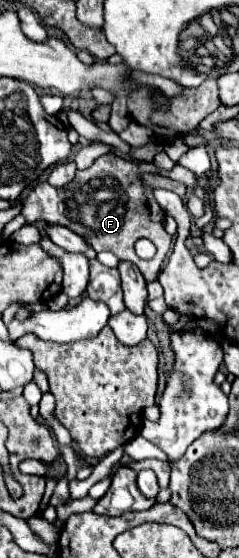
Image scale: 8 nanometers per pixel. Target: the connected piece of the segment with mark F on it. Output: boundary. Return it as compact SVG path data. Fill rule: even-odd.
M107 153L107 155L101 155L89 169L77 171L75 179L65 189L55 189L49 183L37 183L31 189L31 193L25 197L21 215L25 217L27 223L43 221L49 225L65 225L71 231L85 237L87 243L97 253L111 251L119 259L135 263L147 281L155 281L165 255L173 247L173 239L163 229L163 223L161 223L163 213L155 211L153 215L147 205L147 201L151 199L151 189L143 187L139 179L141 173L145 171L163 173L175 181L181 181L183 185L197 185L197 175L181 165L175 165L171 171L159 171L153 167L153 163L127 161L113 153ZM139 237L147 237L155 243L157 255L151 261L143 261L135 255L133 243Z

